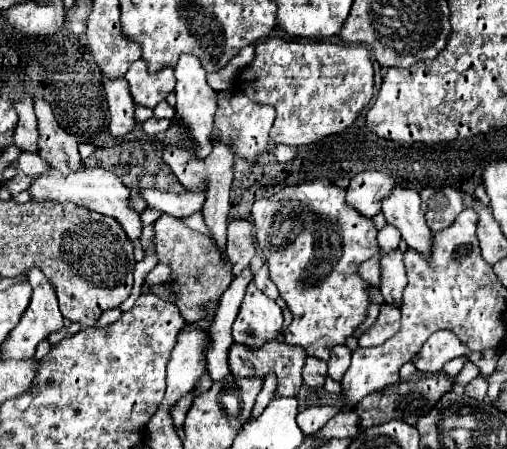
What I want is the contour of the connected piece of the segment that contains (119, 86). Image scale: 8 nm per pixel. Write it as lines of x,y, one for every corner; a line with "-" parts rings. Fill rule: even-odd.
103,79
105,83
105,95
107,95
107,105
109,105
109,133
119,139
125,137
129,131
133,131
135,127
135,119
133,119
133,99
129,95
129,85
125,85
125,79

